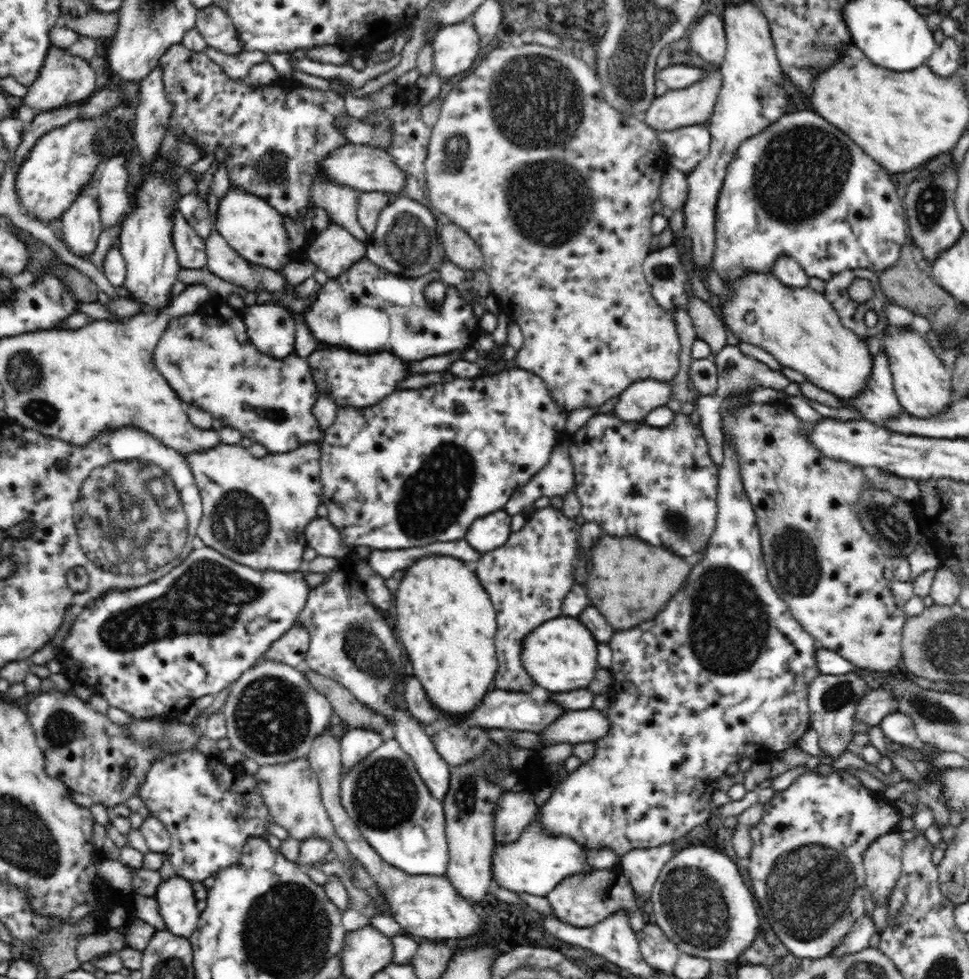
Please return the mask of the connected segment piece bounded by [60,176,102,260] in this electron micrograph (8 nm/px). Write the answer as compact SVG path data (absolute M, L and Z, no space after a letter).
M90 176L90 180L84 184L84 188L80 190L80 194L78 194L79 196L76 198L76 201L60 218L62 222L62 238L64 244L72 254L78 256L78 258L82 258L82 260L87 260L86 256L90 256L90 254L94 252L96 242L98 242L98 236L100 236L100 232L102 232L99 198L95 198L88 193L91 182L92 176Z

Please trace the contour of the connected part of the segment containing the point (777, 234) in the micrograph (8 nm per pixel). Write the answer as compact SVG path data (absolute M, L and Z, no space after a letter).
M807 108L794 113L786 113L768 128L746 138L738 146L735 157L728 163L716 207L715 248L714 254L712 254L713 270L724 282L736 282L746 272L771 274L771 265L780 256L791 256L807 272L809 277L816 276L823 281L828 281L828 278L832 278L834 274L840 274L844 270L856 270L860 267L880 273L897 262L900 258L900 248L906 242L906 210L903 207L903 201L898 198L896 186L892 183L893 180L894 177L883 166L874 162L845 132L831 125L814 110Z

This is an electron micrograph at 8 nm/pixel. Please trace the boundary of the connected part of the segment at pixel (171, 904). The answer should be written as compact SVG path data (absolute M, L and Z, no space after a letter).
M180 876L170 878L160 883L154 898L166 930L188 939L196 930L201 916L192 882Z

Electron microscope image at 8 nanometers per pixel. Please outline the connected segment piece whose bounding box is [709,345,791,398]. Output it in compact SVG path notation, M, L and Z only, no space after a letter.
M726 345L720 352L710 354L709 357L719 370L716 392L722 398L734 392L754 391L758 388L786 391L791 383L780 371L742 353L739 345Z

